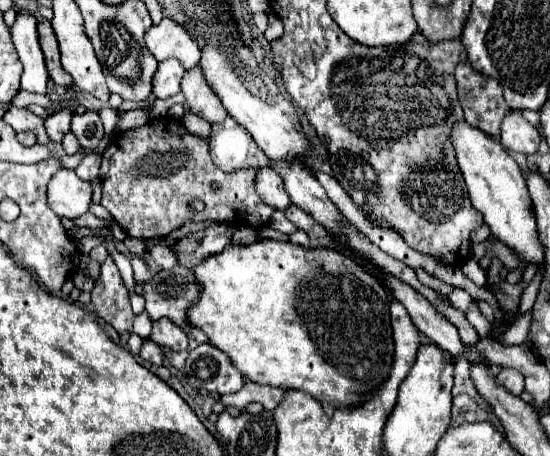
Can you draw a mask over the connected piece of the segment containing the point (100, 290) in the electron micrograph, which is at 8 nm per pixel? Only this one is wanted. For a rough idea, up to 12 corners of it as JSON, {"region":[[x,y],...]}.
{"region":[[108,256],[92,290],[96,314],[132,334],[134,312]]}

